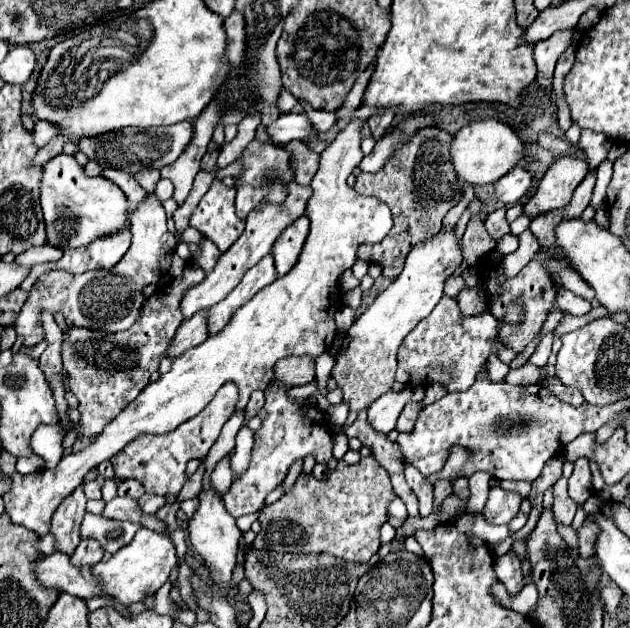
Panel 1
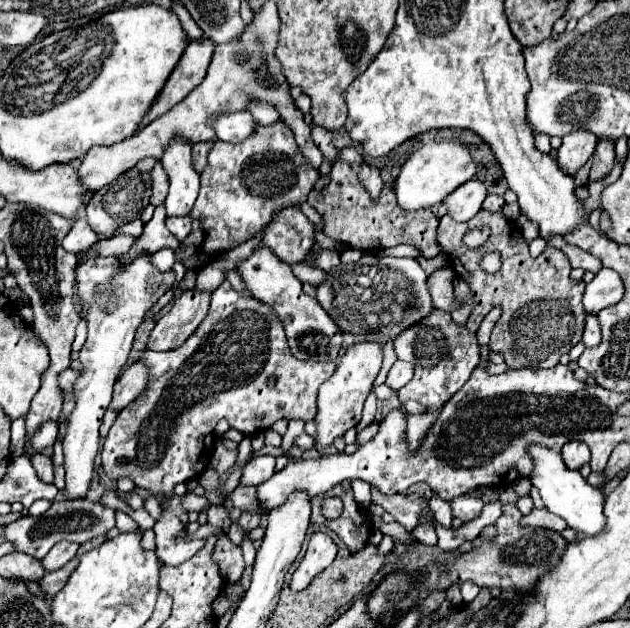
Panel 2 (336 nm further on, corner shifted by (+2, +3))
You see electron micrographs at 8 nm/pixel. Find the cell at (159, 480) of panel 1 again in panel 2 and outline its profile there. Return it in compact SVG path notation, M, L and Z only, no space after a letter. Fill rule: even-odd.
M224 280L212 294L212 304L208 316L202 320L198 330L180 346L168 352L152 352L144 350L140 354L150 366L150 382L144 392L126 406L116 422L112 424L104 440L100 452L101 465L108 478L130 478L138 488L144 488L152 494L162 496L162 514L156 520L156 554L166 566L178 566L192 558L202 546L204 540L174 540L178 532L184 530L178 518L168 508L170 498L174 496L174 486L180 482L188 482L198 478L210 464L214 454L214 426L220 418L228 418L230 426L244 432L254 434L272 426L276 420L312 420L316 412L316 396L318 388L324 380L328 380L336 368L336 362L304 362L292 356L288 348L288 340L278 320L278 314L268 306L258 302L256 298L242 296L236 292L228 280ZM276 376L276 386L268 388L266 378Z

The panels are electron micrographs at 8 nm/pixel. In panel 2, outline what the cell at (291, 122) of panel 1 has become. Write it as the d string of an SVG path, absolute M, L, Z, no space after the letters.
M236 112L236 114L224 114L224 116L210 118L210 124L214 126L218 140L236 144L240 140L246 140L246 136L254 132L256 120L250 112Z

